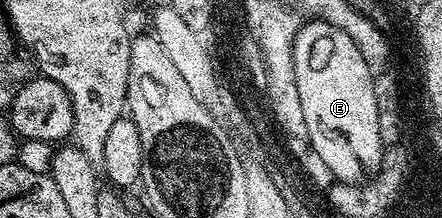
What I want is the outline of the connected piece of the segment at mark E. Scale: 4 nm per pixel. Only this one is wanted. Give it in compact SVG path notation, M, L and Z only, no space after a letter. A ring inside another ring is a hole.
M308 22L299 30L294 43L296 90L300 93L300 106L307 125L308 146L318 154L317 161L331 170L345 183L357 184L363 178L362 167L377 168L383 162L383 143L380 121L377 119L376 95L373 93L373 78L369 75L367 62L357 49L352 38L342 29L330 23Z

